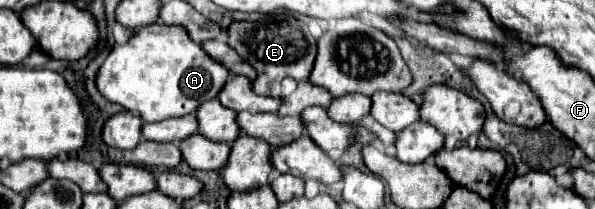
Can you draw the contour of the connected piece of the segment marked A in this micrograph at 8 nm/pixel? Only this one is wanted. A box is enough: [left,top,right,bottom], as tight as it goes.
[97,23,231,123]

